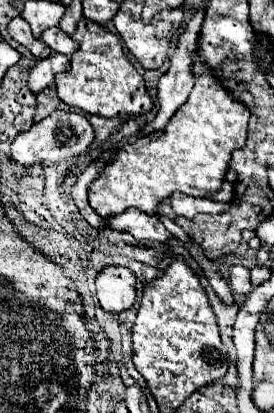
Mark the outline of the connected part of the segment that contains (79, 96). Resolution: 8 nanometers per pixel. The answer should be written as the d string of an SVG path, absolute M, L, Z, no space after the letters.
M81 19L71 37L79 43L79 49L71 55L71 69L55 77L55 87L63 103L101 117L139 115L153 109L145 81L123 53L117 35L113 35L99 23Z

